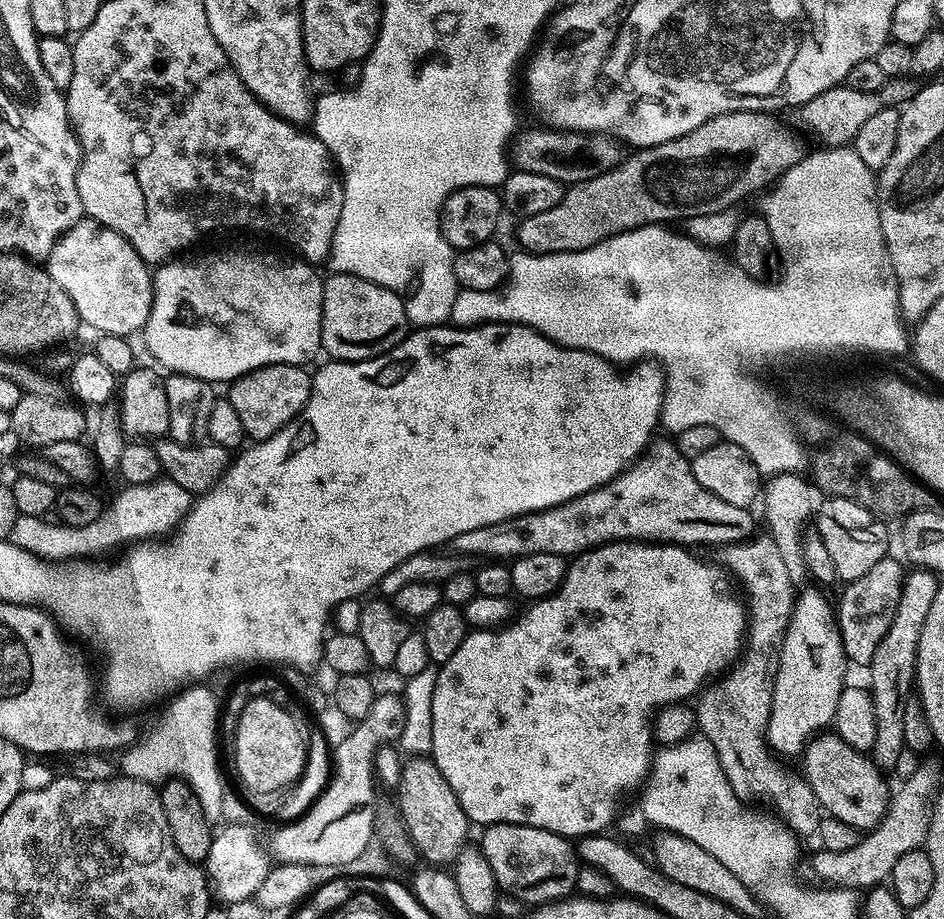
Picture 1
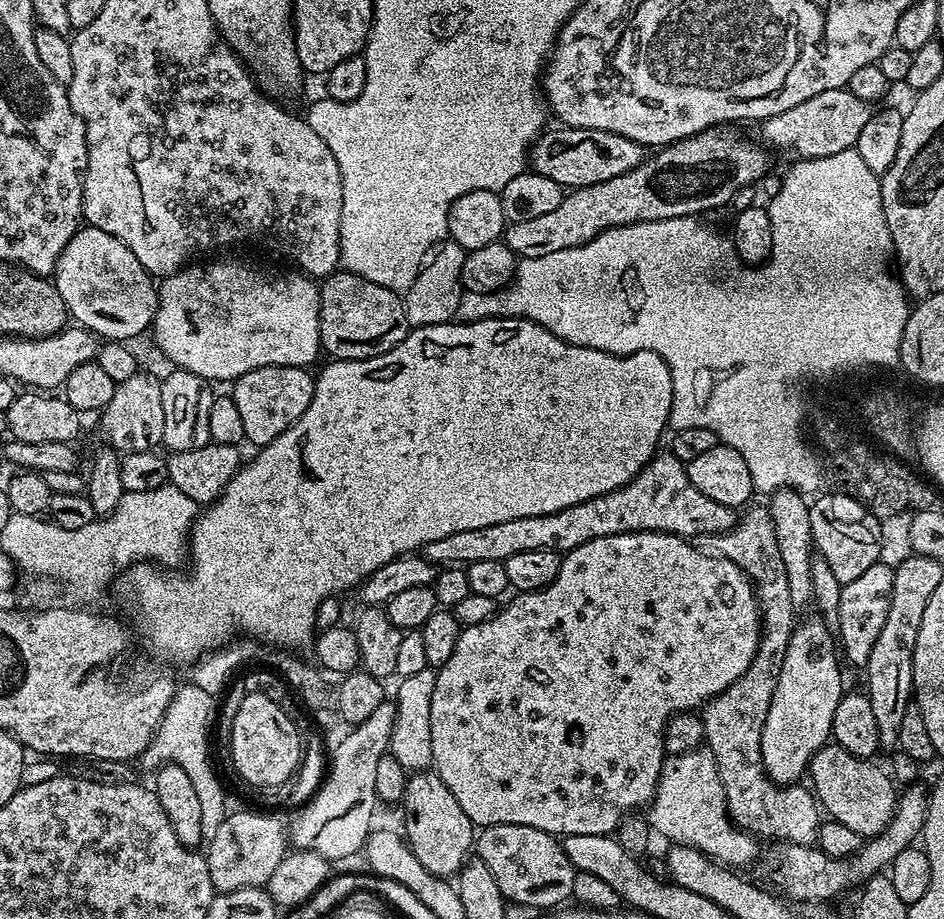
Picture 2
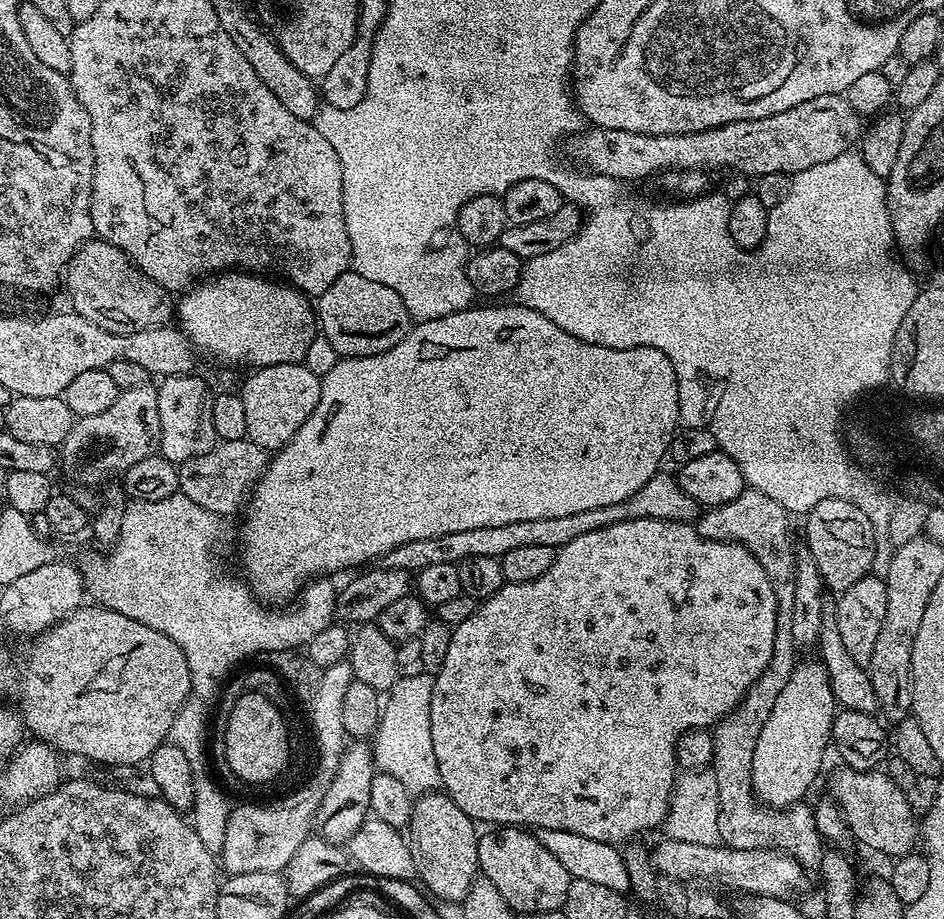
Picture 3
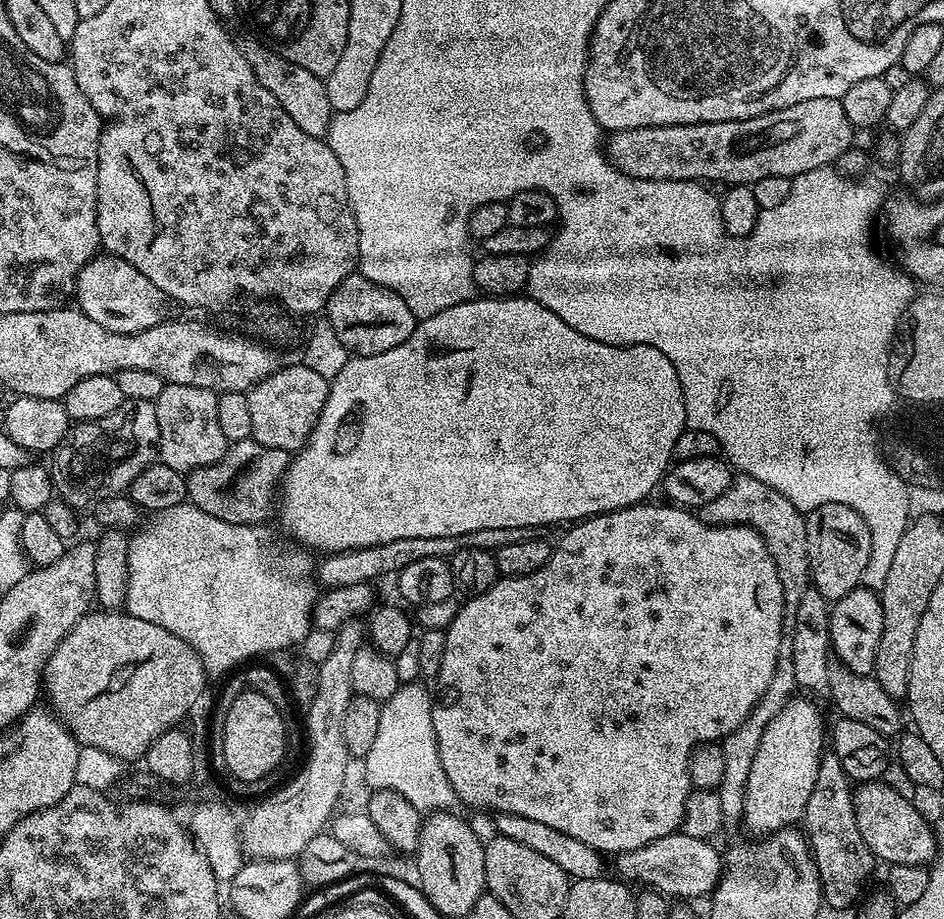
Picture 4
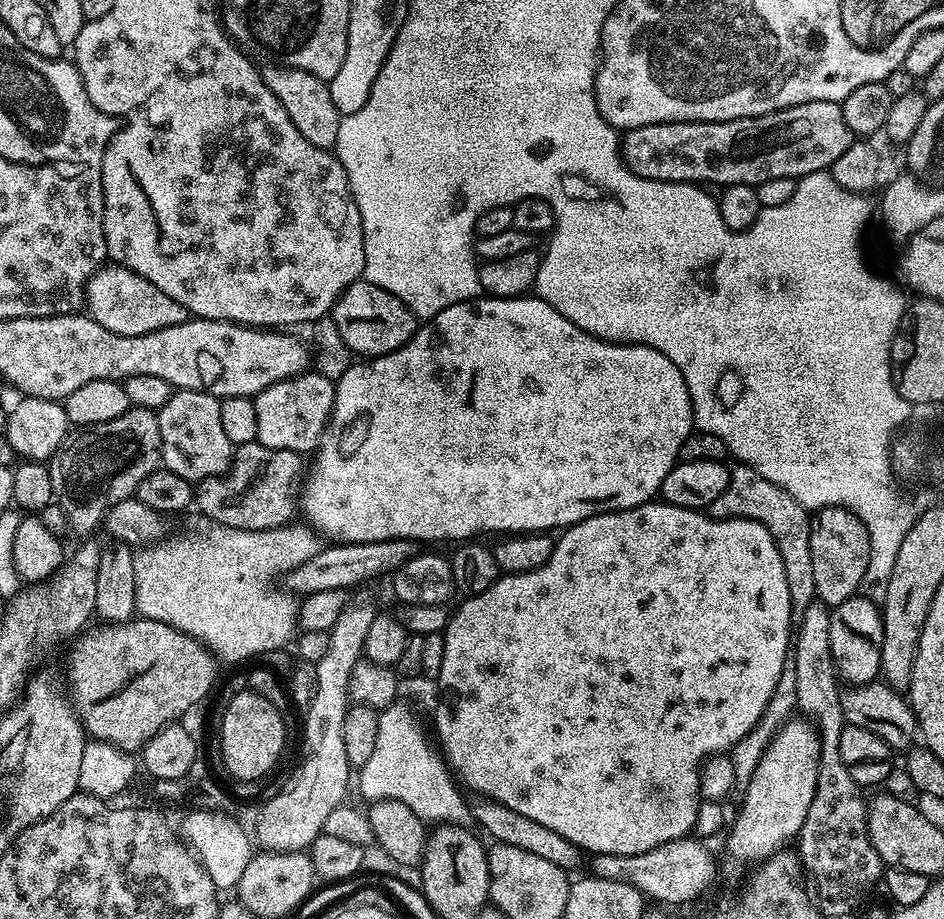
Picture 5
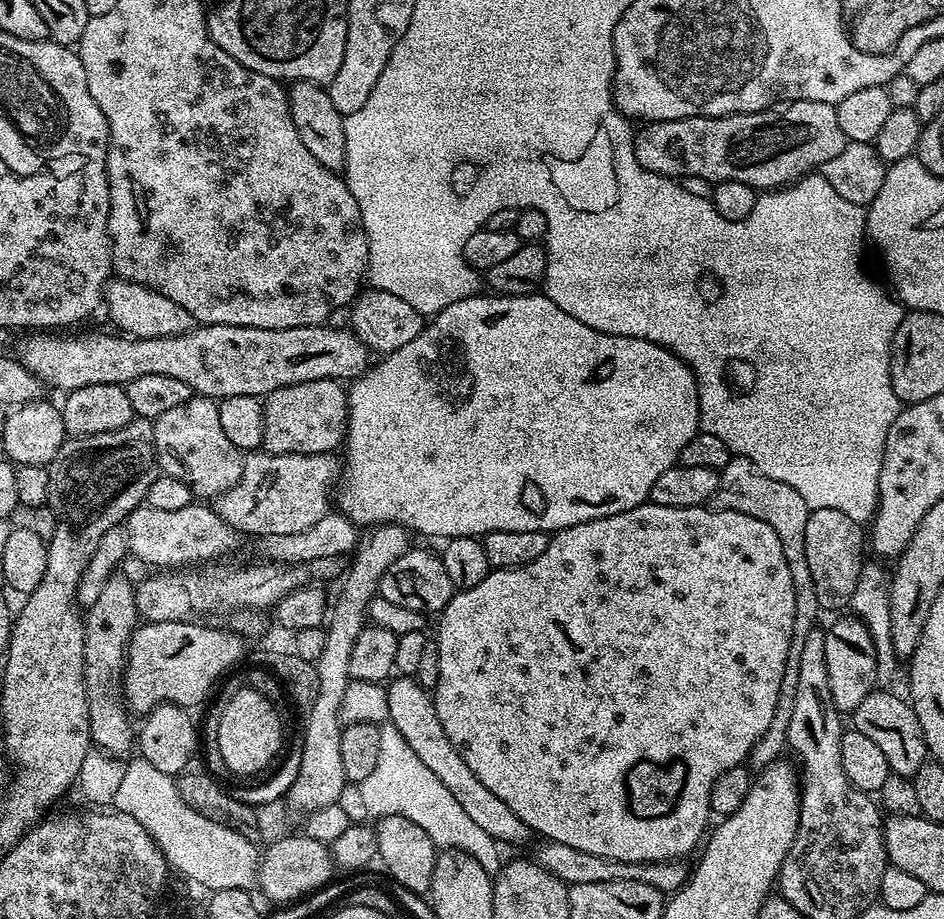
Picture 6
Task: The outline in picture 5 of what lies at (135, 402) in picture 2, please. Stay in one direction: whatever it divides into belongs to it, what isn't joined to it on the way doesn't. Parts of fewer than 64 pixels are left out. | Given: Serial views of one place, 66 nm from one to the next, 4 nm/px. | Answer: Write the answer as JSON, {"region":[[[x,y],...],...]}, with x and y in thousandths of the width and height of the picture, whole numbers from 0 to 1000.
{"region":[[[137,443],[129,455],[121,455],[121,459],[108,459],[94,466],[73,469],[66,485],[50,501],[53,511],[53,524],[57,528],[56,545],[70,559],[73,571],[89,581],[97,581],[102,573],[109,571],[114,564],[114,557],[125,551],[130,544],[143,541],[146,529],[155,516],[171,508],[169,469],[165,448],[159,444]]]}

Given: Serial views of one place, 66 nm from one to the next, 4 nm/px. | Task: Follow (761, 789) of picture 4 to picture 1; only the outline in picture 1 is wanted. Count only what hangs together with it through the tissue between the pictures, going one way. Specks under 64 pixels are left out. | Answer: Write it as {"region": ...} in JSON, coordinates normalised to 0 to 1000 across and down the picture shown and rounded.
{"region":[[[860,639],[842,650],[820,742],[814,813],[831,825],[846,824],[860,801],[885,785],[888,760],[896,746],[896,715],[890,693],[890,676],[882,654],[880,657],[868,644],[868,639]]]}

